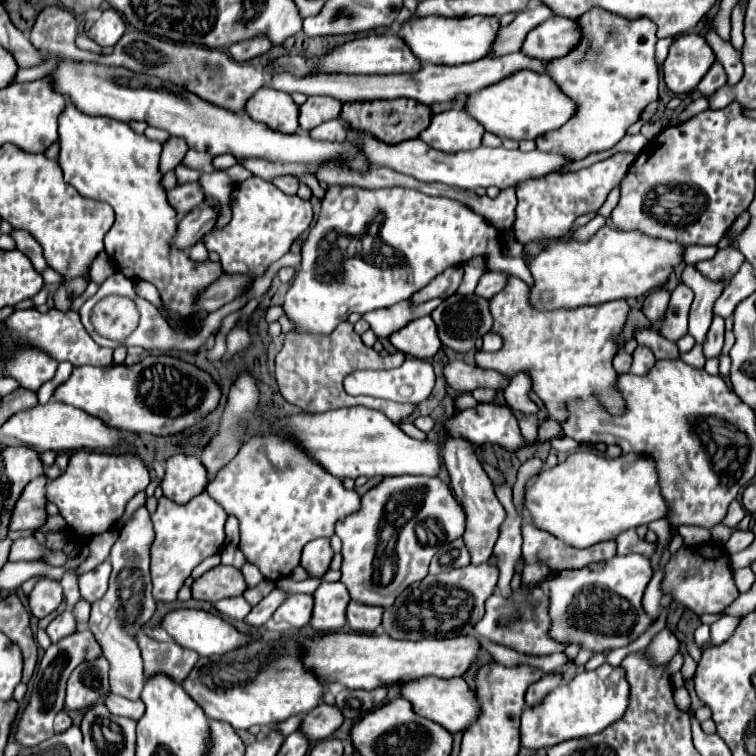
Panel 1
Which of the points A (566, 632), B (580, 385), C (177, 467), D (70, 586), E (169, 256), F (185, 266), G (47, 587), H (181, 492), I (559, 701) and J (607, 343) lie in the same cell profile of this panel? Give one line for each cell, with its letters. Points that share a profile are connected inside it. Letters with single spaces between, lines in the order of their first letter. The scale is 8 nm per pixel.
A
B J
C H
D
E F
G
I

